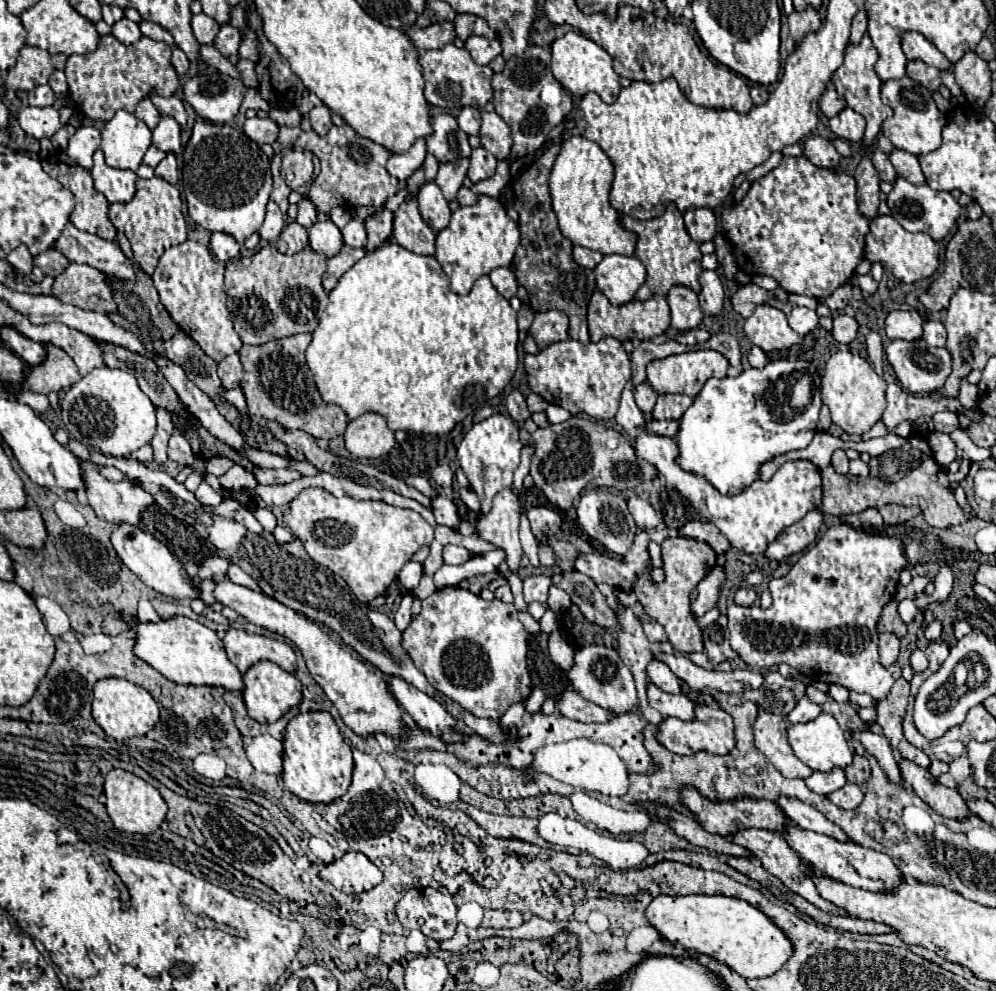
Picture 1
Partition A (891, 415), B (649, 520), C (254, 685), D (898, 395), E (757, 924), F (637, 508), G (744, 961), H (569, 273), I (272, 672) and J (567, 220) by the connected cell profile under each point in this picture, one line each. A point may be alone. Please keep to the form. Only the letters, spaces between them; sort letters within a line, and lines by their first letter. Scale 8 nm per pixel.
A D
B F
C I
E G
H
J

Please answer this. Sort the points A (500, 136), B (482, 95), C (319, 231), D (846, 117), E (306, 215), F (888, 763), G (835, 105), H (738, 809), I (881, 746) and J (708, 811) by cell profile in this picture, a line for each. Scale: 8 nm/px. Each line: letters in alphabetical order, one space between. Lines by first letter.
A
B
C
D
E
F I
G
H J

